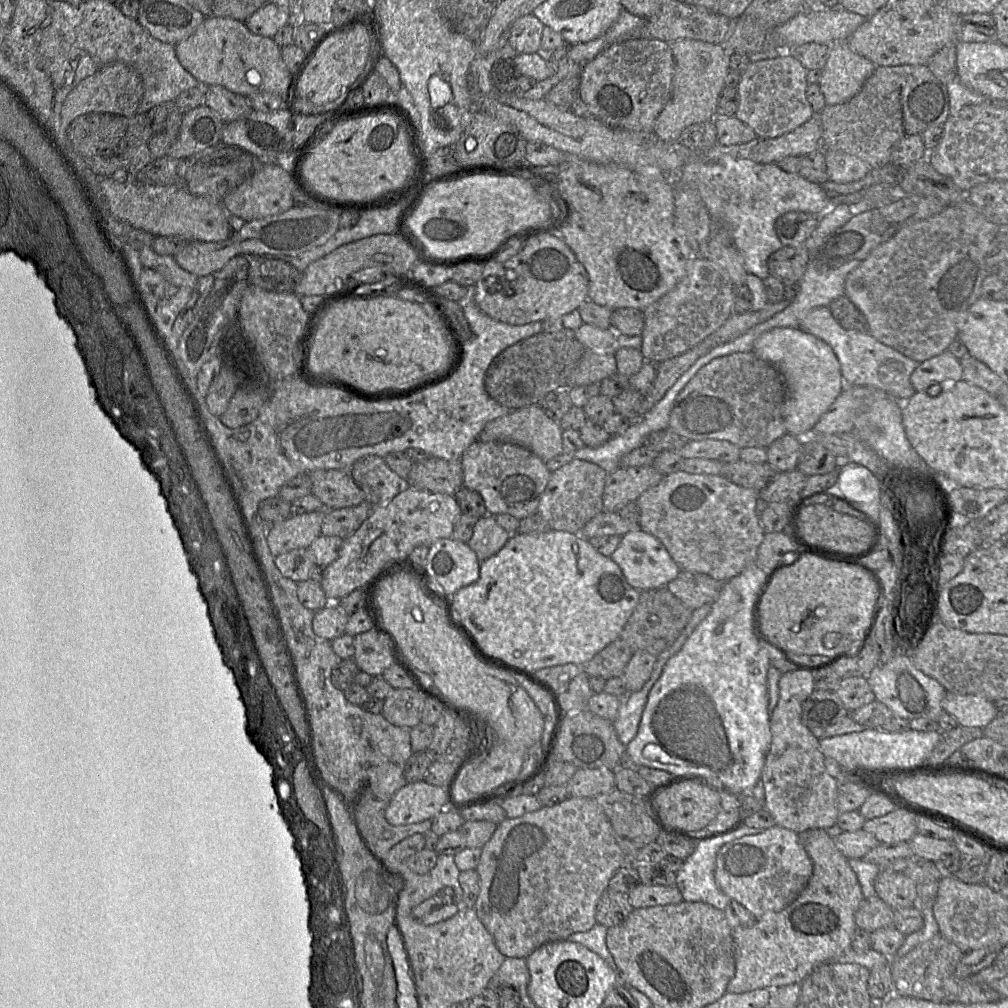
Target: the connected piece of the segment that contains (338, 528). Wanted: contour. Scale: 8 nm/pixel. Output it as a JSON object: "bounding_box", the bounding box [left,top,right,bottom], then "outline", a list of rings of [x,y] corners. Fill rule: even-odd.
{"bounding_box":[321,502,372,539],"outline":[[[368,502],[356,506],[329,509],[321,524],[321,535],[337,536],[342,539],[355,532],[372,511]]]}

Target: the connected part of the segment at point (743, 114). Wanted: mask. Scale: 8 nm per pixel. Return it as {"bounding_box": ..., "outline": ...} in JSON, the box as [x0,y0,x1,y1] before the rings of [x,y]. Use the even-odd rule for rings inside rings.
{"bounding_box":[735,55,814,138],"outline":[[[790,55],[751,63],[741,75],[737,87],[739,106],[735,116],[751,127],[759,137],[775,138],[793,131],[814,116],[814,111],[806,96],[807,72],[808,70]]]}

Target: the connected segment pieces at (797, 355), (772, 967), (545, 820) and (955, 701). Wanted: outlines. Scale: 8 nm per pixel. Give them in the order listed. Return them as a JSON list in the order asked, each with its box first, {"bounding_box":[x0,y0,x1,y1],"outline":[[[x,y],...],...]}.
[{"bounding_box":[752,327,845,437],"outline":[[[778,327],[762,333],[755,340],[752,352],[776,367],[784,379],[787,396],[783,406],[783,419],[787,433],[808,437],[845,387],[840,364],[832,348],[799,327]]]},{"bounding_box":[727,829,864,993],"outline":[[[808,829],[798,835],[812,860],[812,876],[801,894],[782,911],[766,914],[752,926],[732,929],[735,975],[727,986],[727,993],[800,984],[818,966],[836,962],[851,948],[857,928],[854,915],[864,900],[857,876],[826,829]]]},{"bounding_box":[474,796,627,959],"outline":[[[570,796],[553,806],[517,818],[506,818],[497,825],[490,840],[482,847],[476,867],[479,895],[474,909],[492,936],[498,951],[506,958],[526,959],[537,948],[568,940],[576,933],[596,925],[596,905],[614,873],[627,862],[613,834],[612,825],[594,798]]]},{"bounding_box":[941,691,997,728],"outline":[[[946,691],[941,706],[961,726],[970,728],[984,728],[997,716],[994,701],[976,694],[957,694]]]}]

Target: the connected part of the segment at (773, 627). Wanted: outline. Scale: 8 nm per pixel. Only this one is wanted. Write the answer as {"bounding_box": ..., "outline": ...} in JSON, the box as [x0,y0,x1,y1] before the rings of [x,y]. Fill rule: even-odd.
{"bounding_box":[758,555,875,656],"outline":[[[805,555],[773,578],[761,602],[758,630],[792,656],[833,656],[860,644],[871,622],[875,598],[874,581],[859,567]]]}

